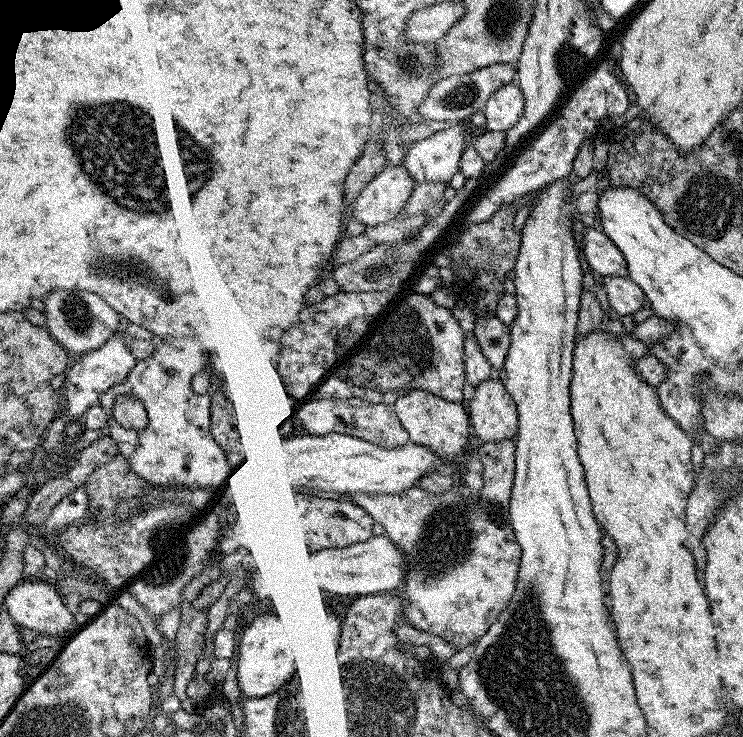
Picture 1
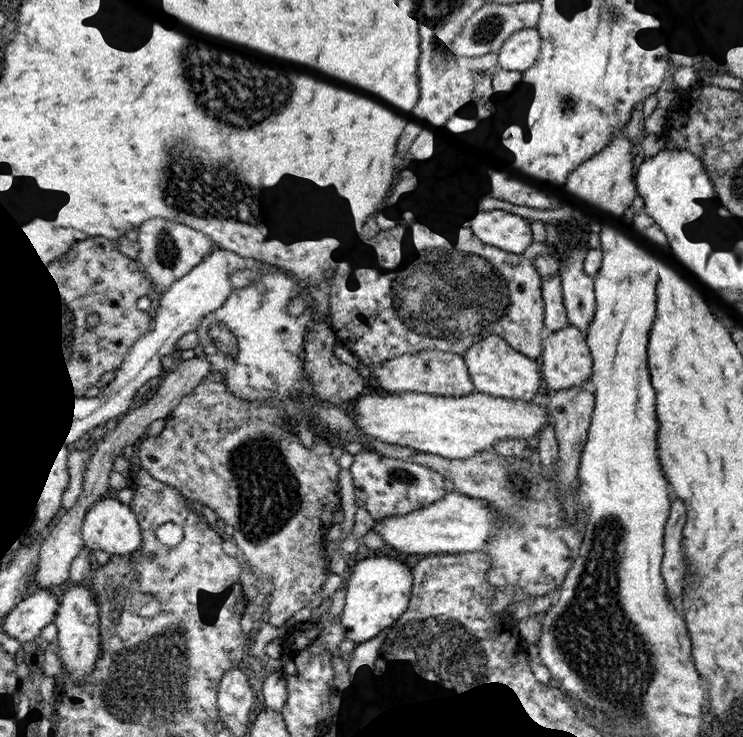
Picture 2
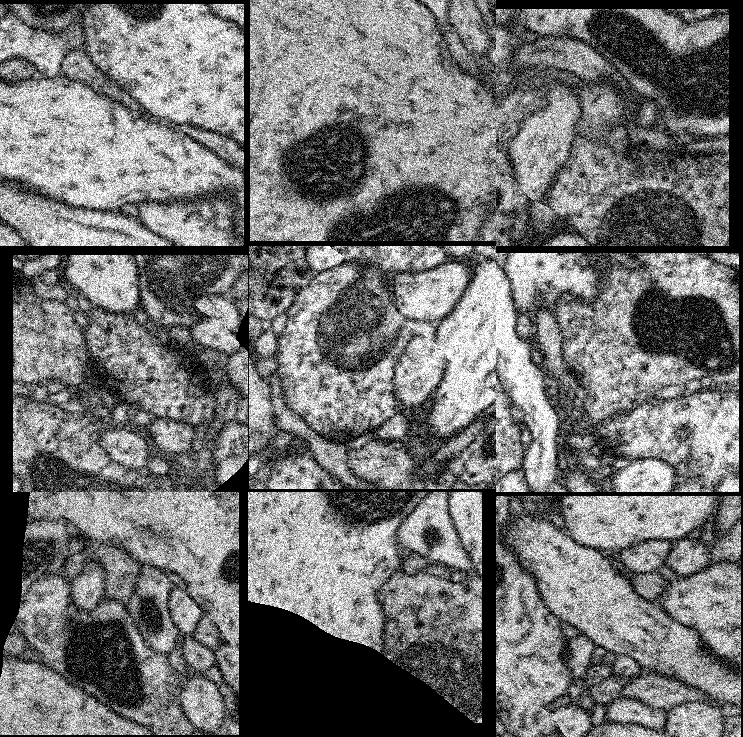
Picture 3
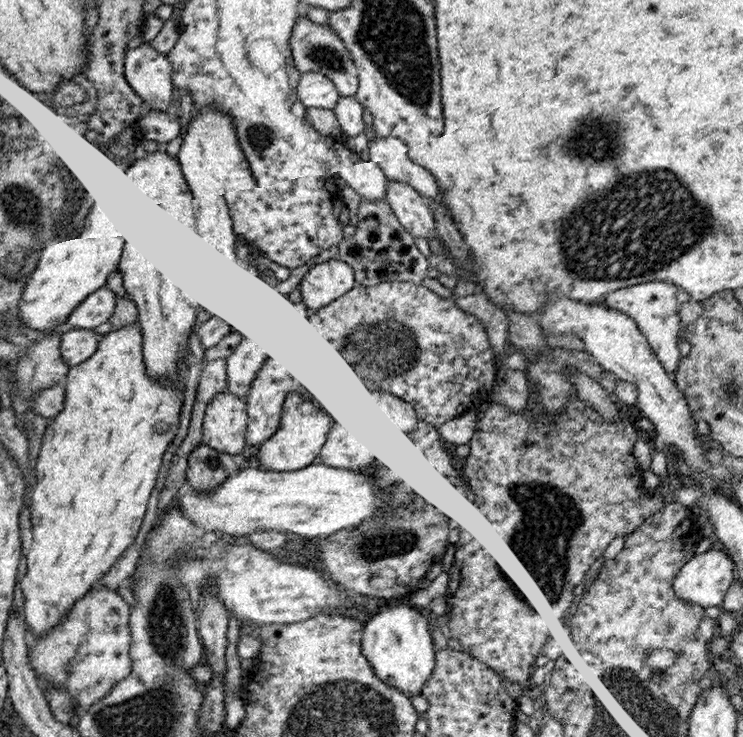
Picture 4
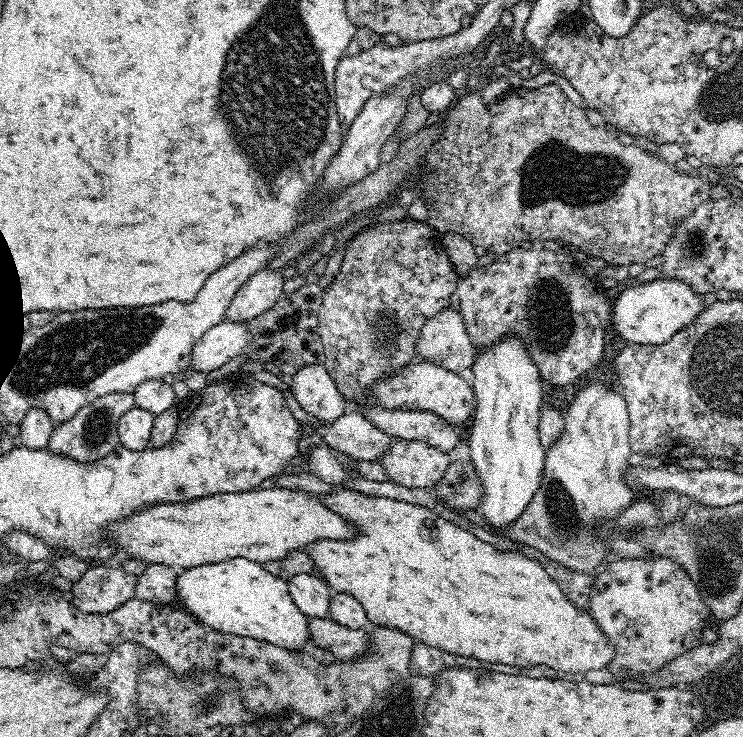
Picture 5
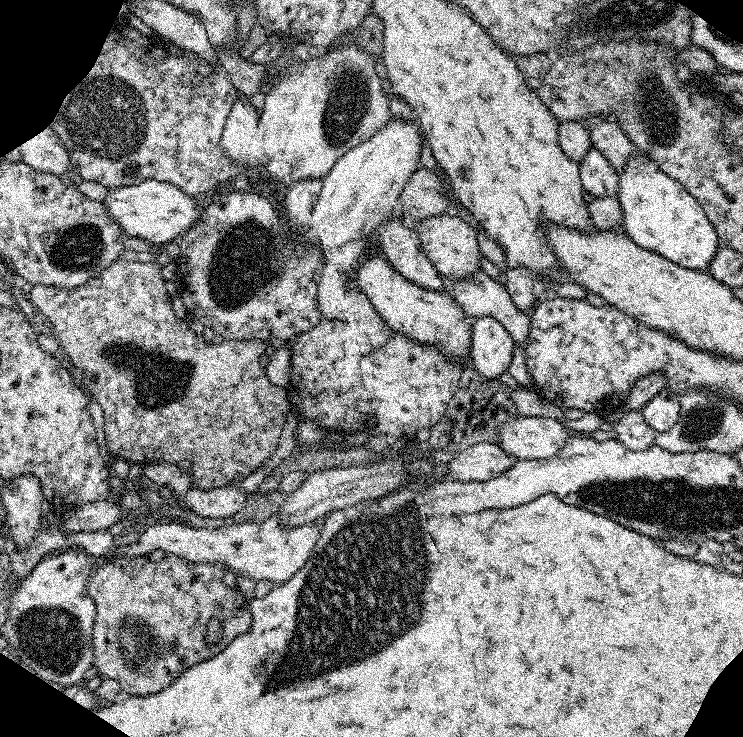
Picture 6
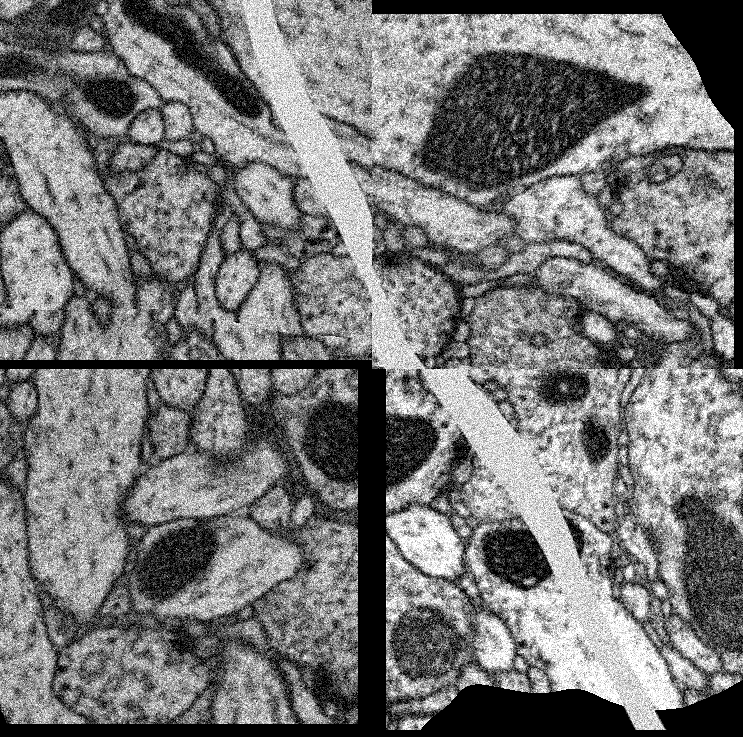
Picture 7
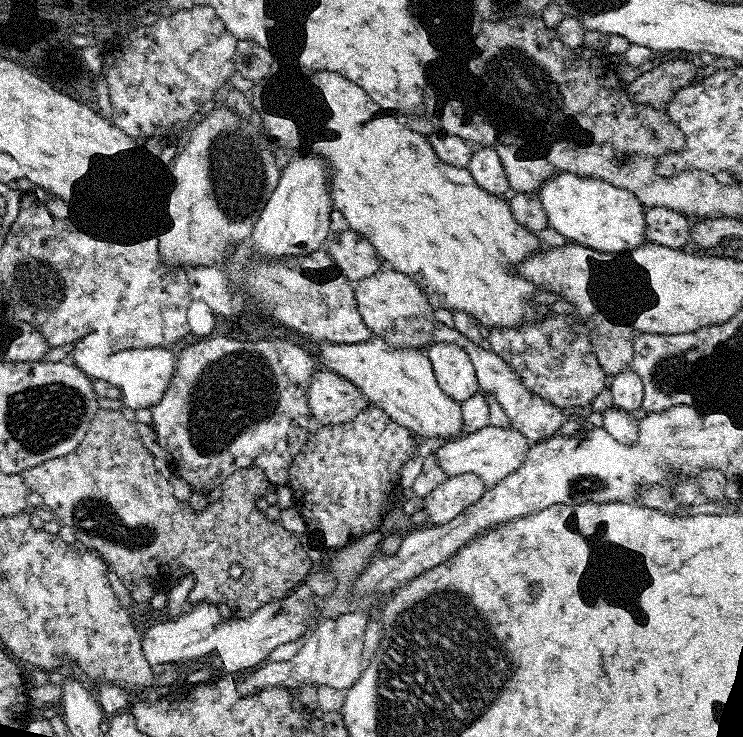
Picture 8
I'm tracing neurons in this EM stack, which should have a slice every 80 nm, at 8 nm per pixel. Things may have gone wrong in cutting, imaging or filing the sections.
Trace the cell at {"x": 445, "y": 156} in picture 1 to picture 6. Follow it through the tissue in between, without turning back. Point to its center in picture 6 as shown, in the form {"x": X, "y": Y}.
{"x": 533, "y": 437}

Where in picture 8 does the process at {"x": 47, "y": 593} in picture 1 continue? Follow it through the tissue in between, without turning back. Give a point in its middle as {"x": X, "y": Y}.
{"x": 82, "y": 715}

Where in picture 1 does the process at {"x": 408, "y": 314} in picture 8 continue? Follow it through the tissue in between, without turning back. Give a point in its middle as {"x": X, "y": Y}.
{"x": 494, "y": 414}

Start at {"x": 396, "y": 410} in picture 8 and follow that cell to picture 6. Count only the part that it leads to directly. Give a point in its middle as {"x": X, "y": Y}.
{"x": 424, "y": 315}

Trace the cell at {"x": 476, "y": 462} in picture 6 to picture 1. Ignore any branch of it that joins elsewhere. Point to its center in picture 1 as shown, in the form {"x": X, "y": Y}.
{"x": 388, "y": 195}

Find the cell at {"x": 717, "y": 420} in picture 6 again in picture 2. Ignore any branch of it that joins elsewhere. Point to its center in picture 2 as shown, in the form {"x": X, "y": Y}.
{"x": 485, "y": 32}

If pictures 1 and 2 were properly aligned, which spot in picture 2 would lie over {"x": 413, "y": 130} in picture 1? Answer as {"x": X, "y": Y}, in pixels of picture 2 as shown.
{"x": 453, "y": 93}

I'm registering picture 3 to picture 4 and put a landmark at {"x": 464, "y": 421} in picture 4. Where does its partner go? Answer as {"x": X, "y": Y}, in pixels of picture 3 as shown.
{"x": 379, "y": 434}

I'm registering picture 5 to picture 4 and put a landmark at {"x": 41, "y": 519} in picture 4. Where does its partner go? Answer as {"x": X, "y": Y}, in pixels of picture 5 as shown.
{"x": 517, "y": 653}

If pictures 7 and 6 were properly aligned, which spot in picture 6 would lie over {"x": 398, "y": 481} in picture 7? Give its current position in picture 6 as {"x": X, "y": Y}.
{"x": 220, "y": 247}

